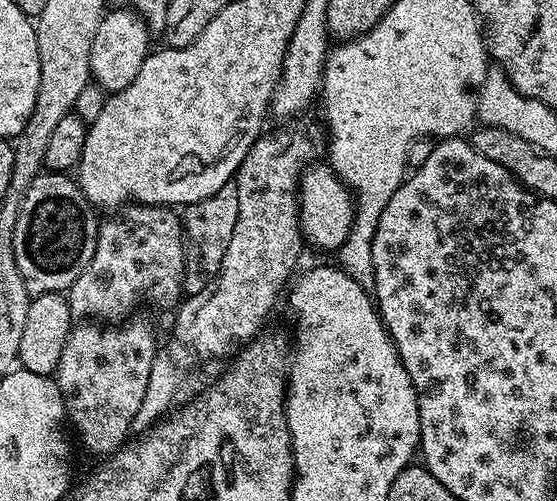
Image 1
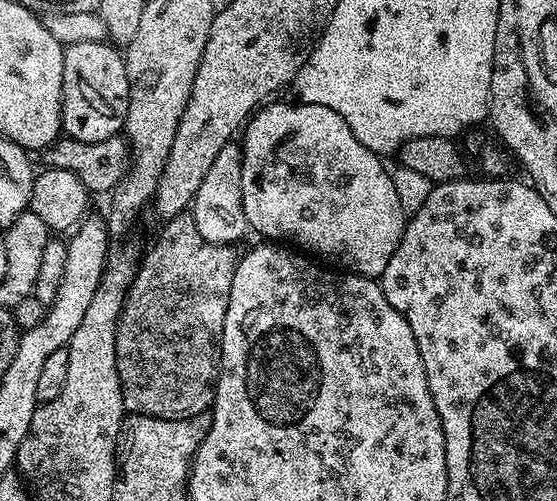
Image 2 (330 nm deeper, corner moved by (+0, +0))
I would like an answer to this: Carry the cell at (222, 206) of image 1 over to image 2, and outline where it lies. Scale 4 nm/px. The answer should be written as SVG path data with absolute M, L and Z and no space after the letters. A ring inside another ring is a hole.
M190 214L176 216L163 225L160 237L156 245L144 256L144 261L139 261L136 276L128 288L128 297L120 311L120 320L116 323L116 341L114 342L114 354L116 355L116 369L120 379L120 388L124 391L124 411L128 414L146 414L163 420L185 420L207 413L211 409L212 401L216 398L216 383L220 377L220 343L224 333L226 322L226 310L230 306L230 286L234 282L234 270L238 252L235 247L227 244L211 244L198 234L198 226Z

